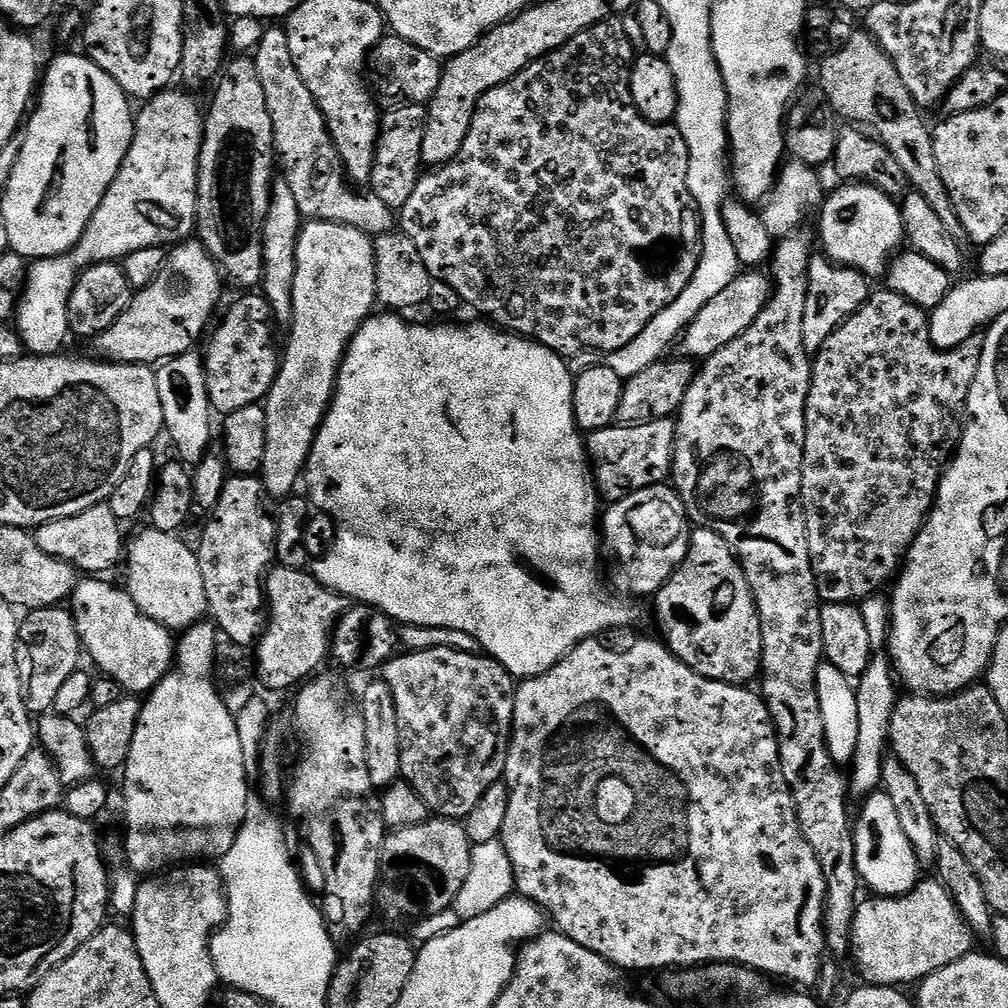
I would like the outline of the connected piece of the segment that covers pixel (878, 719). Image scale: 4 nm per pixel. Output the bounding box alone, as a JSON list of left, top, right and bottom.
[850,594,898,798]

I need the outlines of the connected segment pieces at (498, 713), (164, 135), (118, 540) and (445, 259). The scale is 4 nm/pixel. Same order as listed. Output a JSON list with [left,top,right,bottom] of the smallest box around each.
[[382,648,517,821],[14,90,206,356],[34,502,126,574],[398,19,702,358]]

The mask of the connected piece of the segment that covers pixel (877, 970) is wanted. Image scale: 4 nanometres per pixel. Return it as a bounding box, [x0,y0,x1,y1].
[850,878,974,988]

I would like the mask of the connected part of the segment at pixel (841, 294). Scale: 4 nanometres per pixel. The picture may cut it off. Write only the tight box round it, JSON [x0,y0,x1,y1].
[802,258,870,354]

